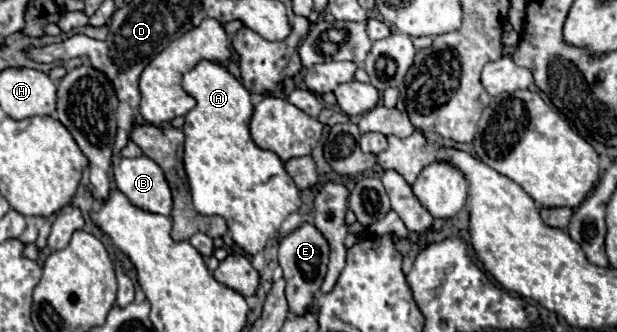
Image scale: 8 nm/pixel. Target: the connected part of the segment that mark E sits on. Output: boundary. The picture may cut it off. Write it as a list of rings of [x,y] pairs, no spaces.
[[[302,224],[298,230],[282,238],[280,248],[278,248],[278,262],[284,270],[284,280],[286,280],[286,298],[290,304],[290,310],[294,314],[304,314],[304,310],[312,304],[314,292],[322,286],[322,280],[326,276],[326,266],[328,266],[328,240],[316,232],[314,224]]]

